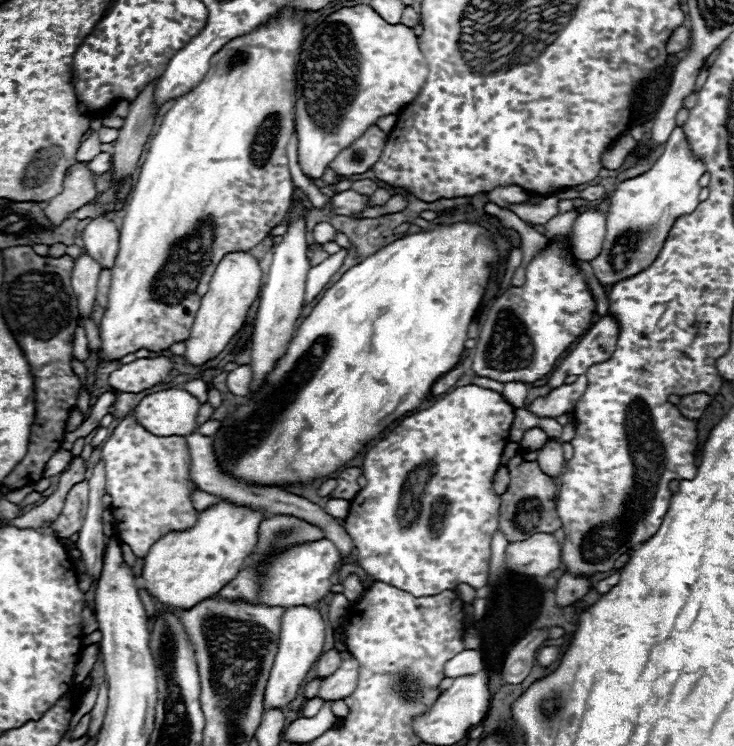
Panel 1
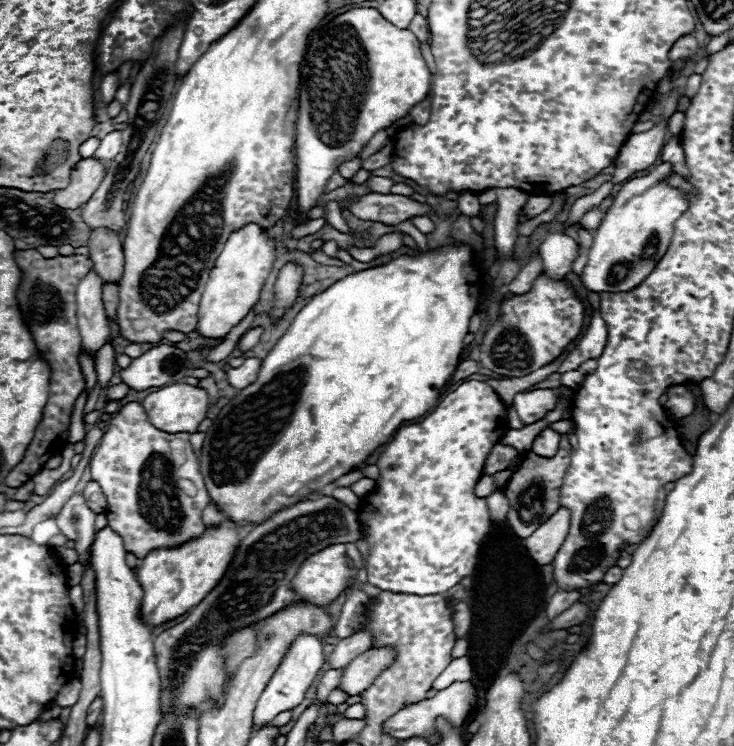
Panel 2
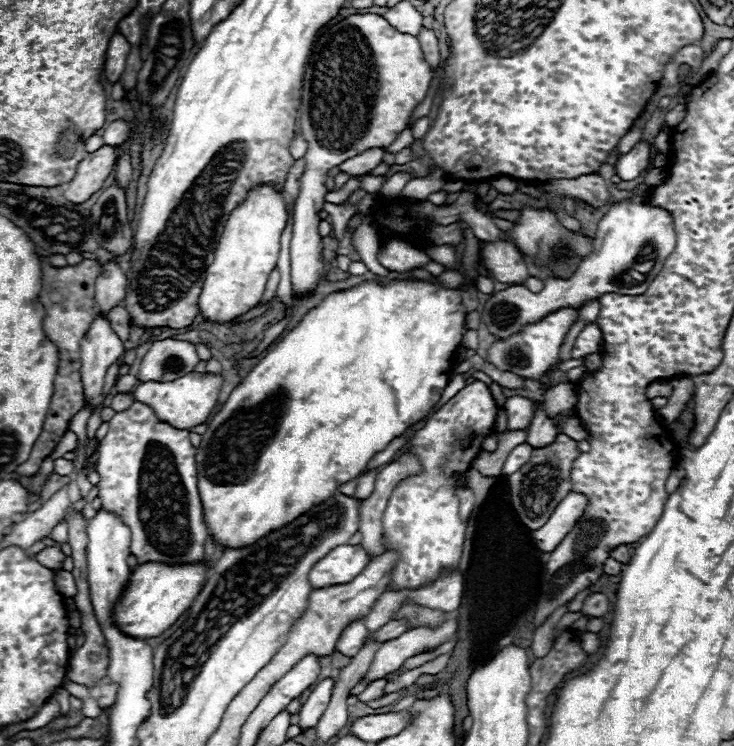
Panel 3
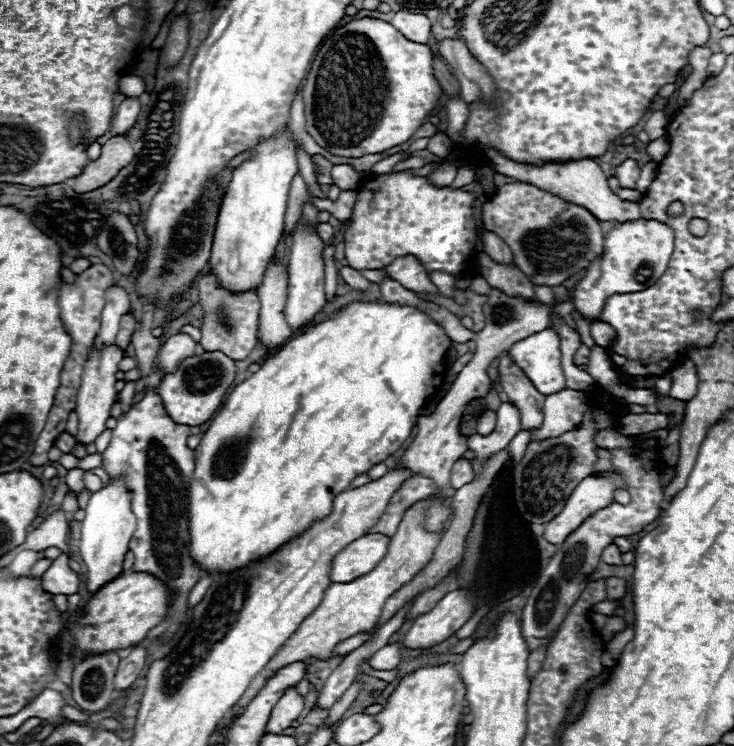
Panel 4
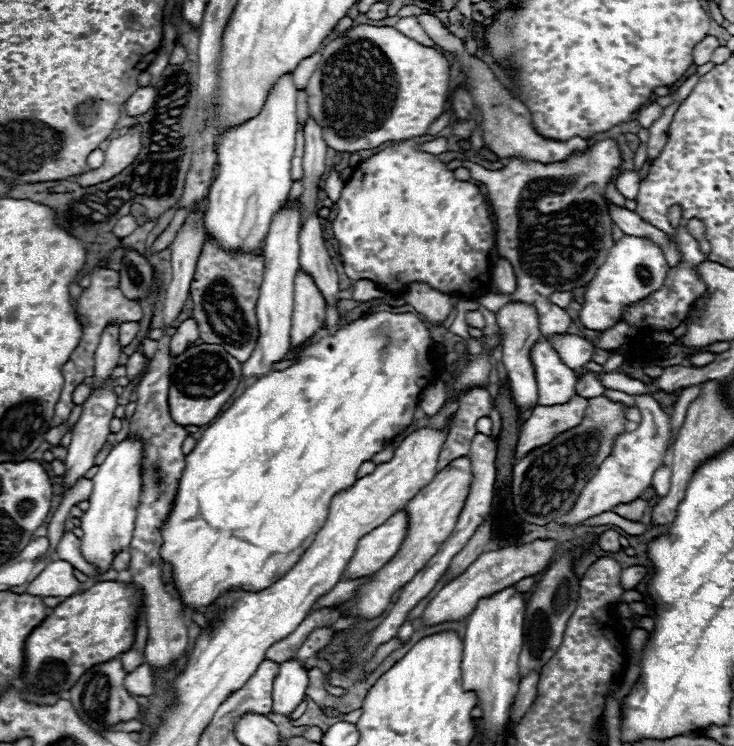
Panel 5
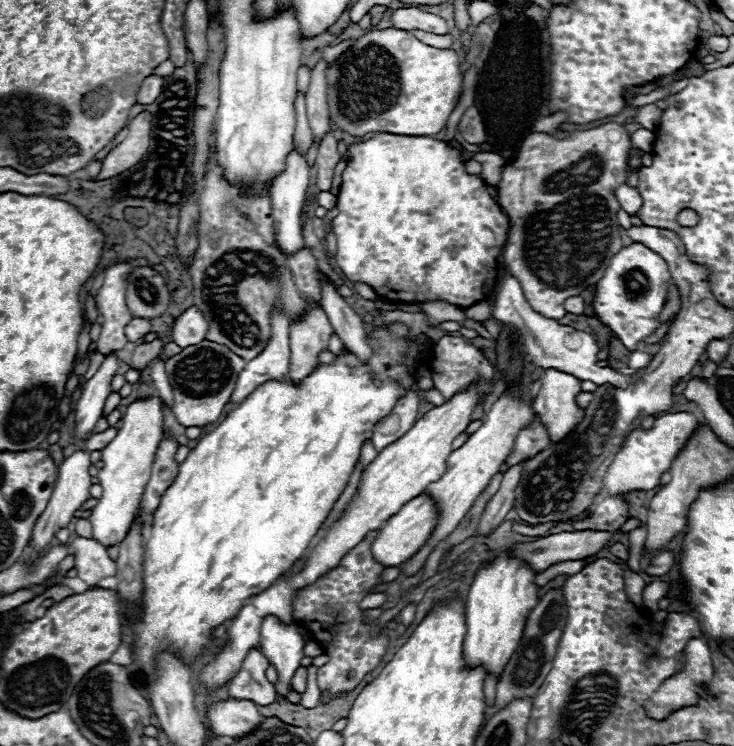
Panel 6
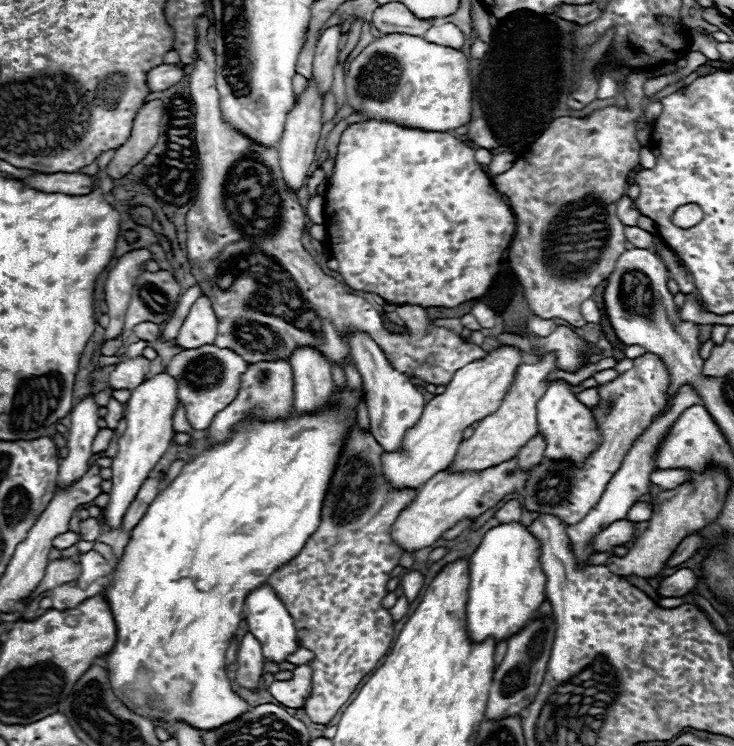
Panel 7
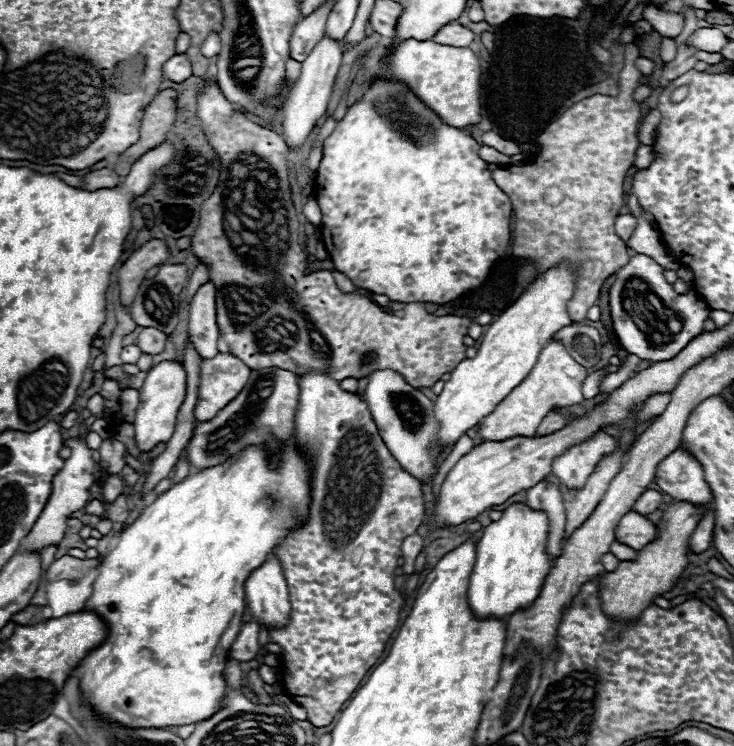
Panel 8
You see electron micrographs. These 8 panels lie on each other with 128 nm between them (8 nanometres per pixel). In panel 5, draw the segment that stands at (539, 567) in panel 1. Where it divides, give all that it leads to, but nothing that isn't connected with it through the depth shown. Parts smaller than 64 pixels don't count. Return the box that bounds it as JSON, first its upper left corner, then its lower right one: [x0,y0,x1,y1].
[562,394,670,526]

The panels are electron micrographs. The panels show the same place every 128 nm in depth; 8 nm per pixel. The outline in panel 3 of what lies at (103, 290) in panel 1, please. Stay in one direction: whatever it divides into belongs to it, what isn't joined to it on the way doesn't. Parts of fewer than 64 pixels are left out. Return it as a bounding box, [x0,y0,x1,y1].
[108,306,130,342]

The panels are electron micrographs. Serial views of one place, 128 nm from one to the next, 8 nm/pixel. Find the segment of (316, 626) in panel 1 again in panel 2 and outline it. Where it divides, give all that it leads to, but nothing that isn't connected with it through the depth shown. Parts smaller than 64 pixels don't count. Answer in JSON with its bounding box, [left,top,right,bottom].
[252,634,324,728]

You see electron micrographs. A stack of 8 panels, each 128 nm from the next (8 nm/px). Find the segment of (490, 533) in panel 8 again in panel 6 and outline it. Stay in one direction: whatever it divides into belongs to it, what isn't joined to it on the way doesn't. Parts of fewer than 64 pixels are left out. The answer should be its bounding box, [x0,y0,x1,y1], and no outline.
[464,554,540,678]

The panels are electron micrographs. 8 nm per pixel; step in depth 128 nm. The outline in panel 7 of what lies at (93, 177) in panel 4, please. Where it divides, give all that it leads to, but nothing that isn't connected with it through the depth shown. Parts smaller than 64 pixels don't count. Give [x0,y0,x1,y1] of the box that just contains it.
[106,100,160,178]

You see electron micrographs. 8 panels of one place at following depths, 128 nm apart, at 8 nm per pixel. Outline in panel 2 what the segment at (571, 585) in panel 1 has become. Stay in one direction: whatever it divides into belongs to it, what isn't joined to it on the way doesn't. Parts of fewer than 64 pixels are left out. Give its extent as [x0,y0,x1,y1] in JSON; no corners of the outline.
[546,590,580,620]

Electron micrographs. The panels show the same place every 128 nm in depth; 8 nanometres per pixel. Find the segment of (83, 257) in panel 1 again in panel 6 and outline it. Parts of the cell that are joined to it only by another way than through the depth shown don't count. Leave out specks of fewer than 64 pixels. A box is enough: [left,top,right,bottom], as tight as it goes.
[30,416,110,558]

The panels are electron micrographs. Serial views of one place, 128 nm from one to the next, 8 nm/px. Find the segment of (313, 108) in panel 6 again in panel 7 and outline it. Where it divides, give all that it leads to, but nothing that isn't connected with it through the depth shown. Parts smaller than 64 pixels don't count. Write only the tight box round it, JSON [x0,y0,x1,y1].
[312,26,340,94]

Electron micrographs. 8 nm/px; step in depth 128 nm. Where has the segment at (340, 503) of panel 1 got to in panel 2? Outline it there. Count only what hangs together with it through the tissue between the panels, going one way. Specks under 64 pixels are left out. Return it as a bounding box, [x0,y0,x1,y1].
[332,488,360,510]

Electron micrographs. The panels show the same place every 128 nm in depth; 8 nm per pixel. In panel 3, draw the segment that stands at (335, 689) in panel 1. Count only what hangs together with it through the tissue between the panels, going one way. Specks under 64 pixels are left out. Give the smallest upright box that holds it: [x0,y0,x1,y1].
[362,616,458,684]

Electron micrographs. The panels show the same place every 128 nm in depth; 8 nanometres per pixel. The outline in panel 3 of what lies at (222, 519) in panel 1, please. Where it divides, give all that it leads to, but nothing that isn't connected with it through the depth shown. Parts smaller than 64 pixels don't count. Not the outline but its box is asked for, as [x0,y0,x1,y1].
[114,560,210,638]

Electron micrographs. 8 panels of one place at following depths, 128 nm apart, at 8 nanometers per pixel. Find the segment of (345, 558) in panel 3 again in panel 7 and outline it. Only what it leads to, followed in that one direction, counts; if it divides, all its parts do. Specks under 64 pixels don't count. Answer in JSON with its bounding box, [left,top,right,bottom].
[392,456,528,552]

